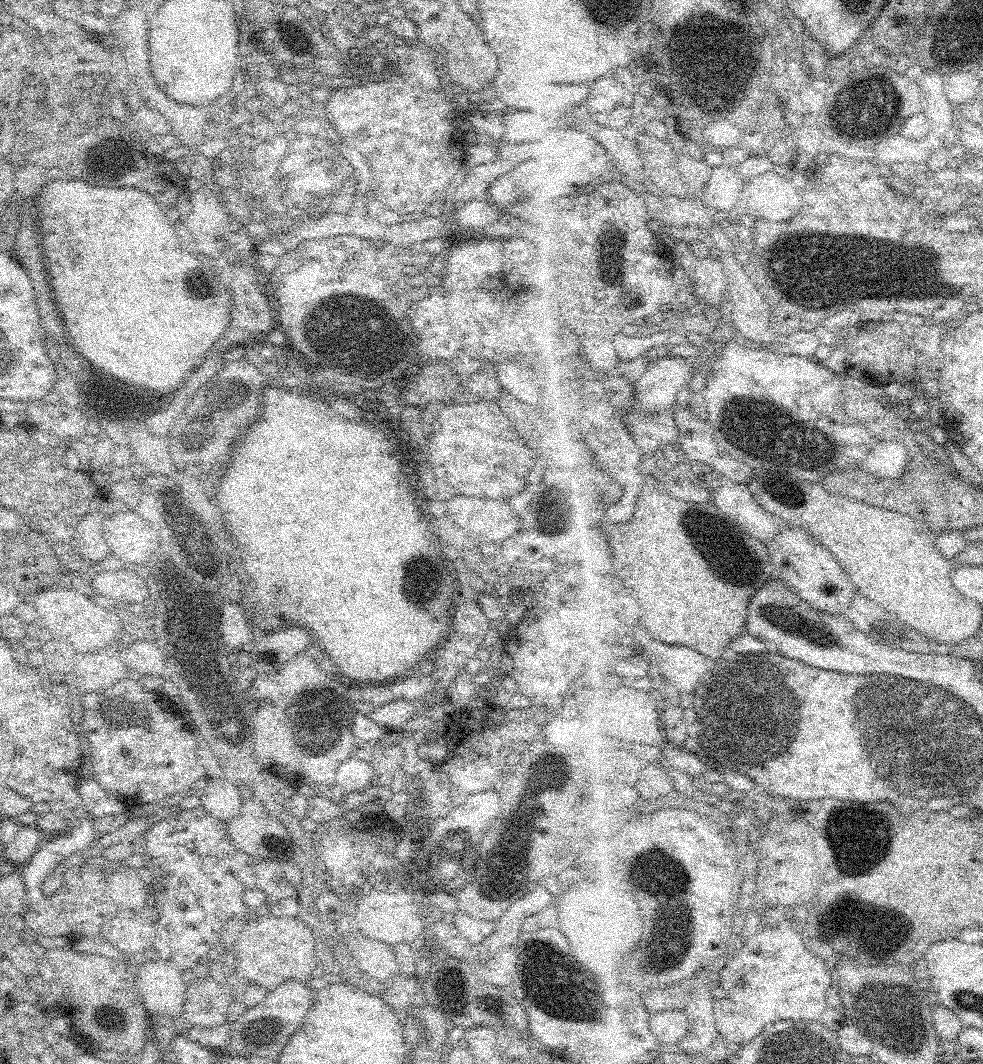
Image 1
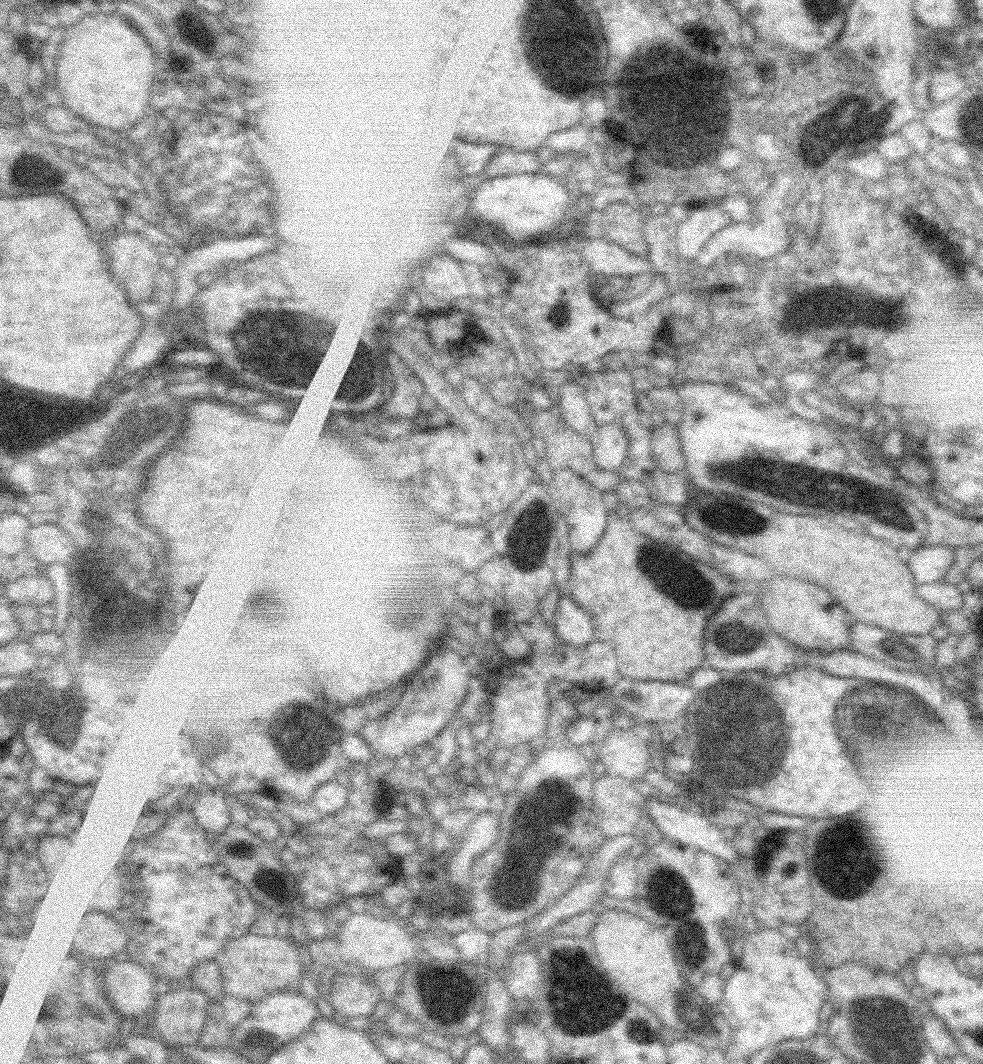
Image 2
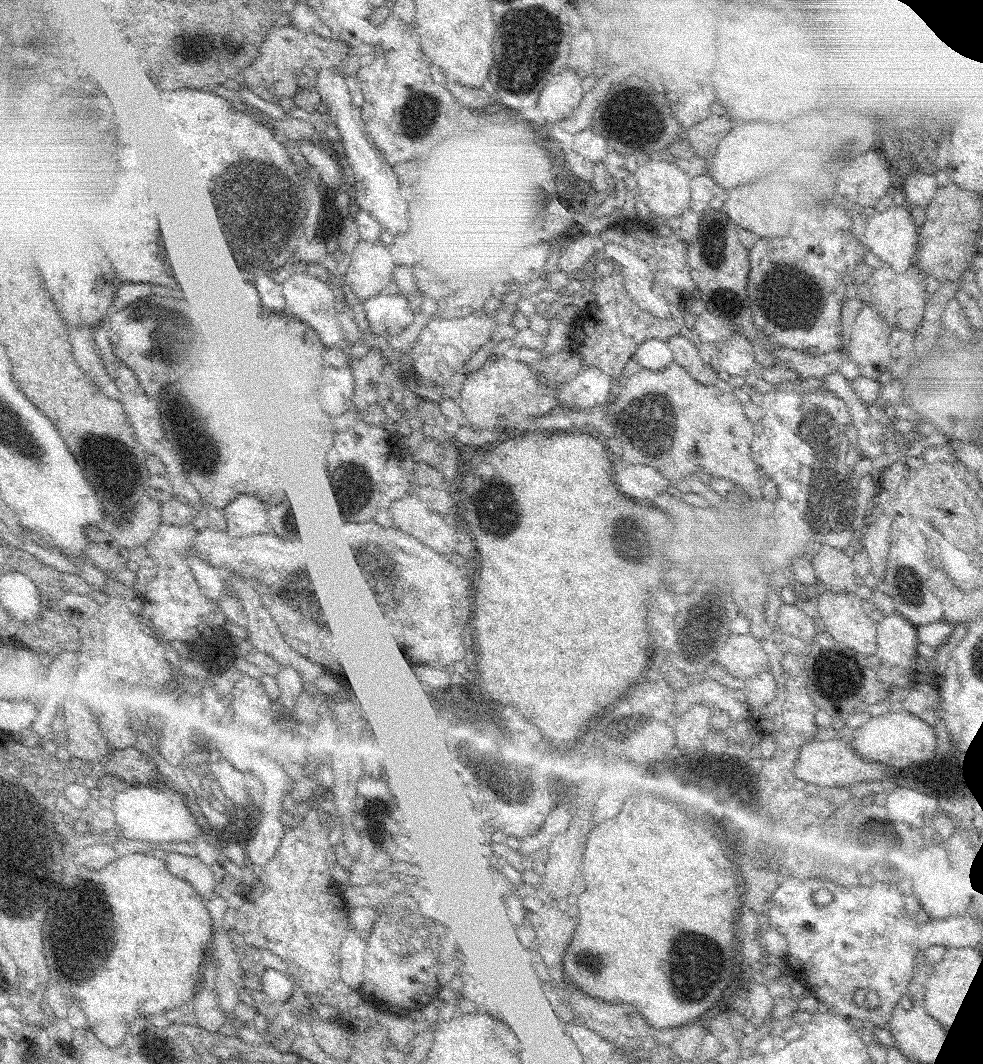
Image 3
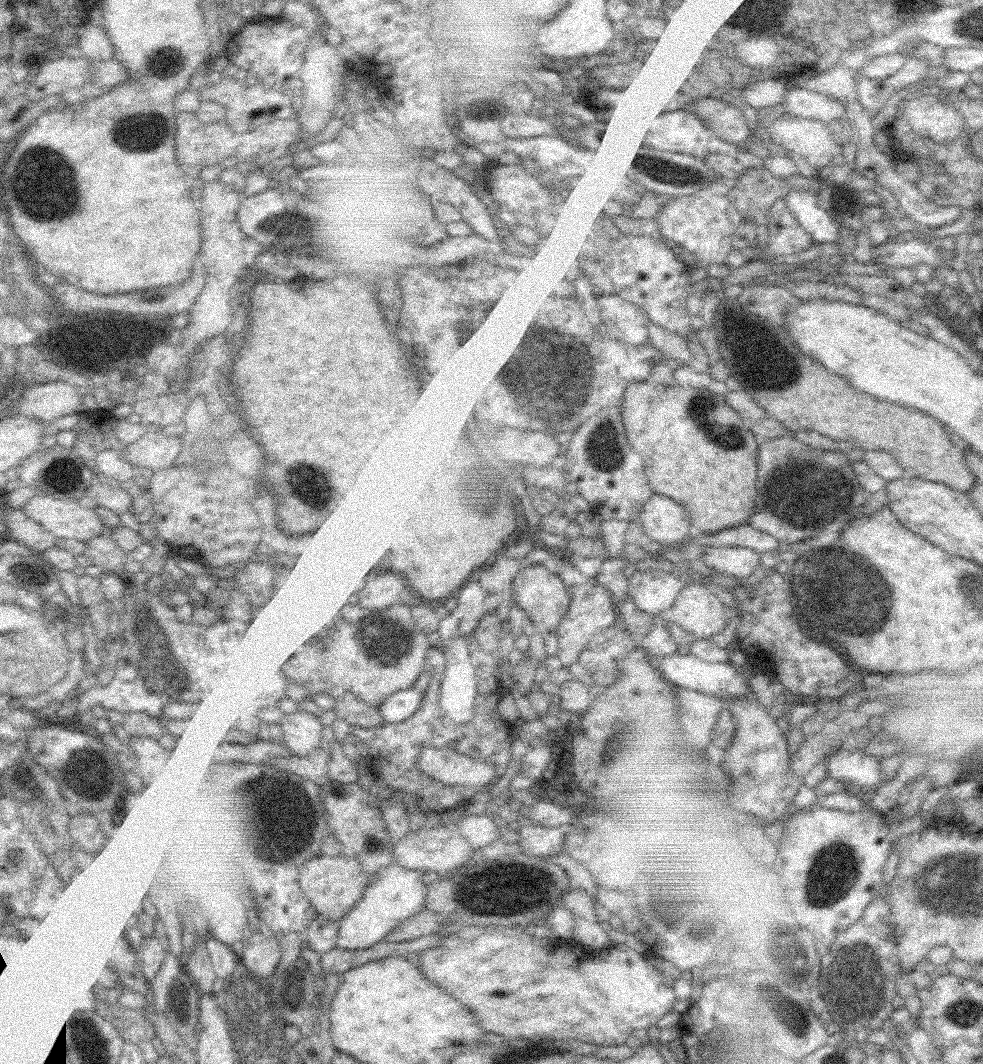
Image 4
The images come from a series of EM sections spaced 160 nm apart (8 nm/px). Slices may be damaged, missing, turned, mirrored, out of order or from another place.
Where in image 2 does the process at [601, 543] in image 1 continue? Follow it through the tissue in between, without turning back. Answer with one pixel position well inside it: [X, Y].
[575, 626]

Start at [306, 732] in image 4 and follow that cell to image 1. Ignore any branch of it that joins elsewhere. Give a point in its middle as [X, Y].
[222, 801]

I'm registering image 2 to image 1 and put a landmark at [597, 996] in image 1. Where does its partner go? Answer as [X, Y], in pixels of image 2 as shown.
[619, 1006]

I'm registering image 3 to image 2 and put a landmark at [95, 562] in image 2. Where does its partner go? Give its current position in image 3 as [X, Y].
[714, 613]

